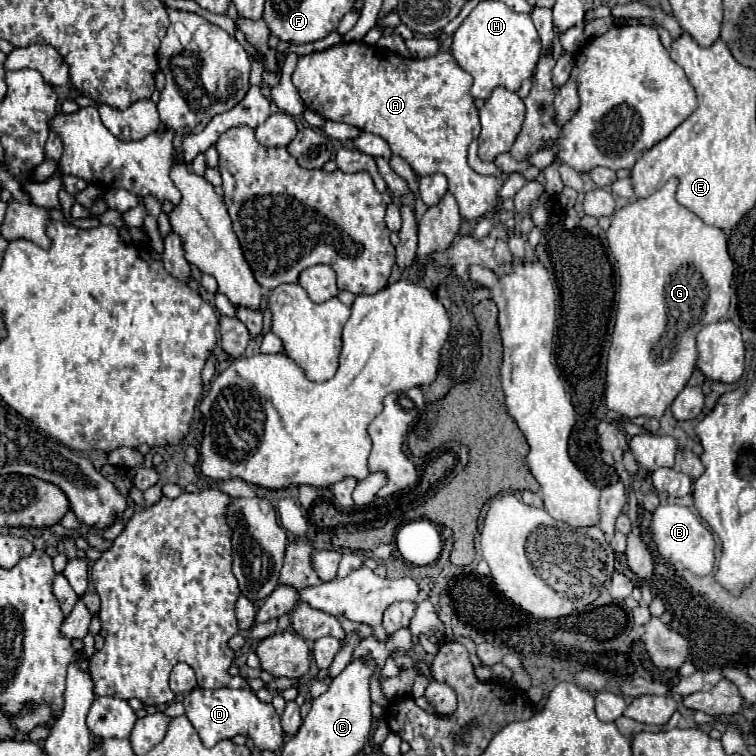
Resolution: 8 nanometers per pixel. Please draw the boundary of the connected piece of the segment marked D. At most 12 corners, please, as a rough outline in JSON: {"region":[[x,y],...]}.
{"region":[[194,688],[186,718],[204,746],[284,742],[280,716],[250,688]]}

